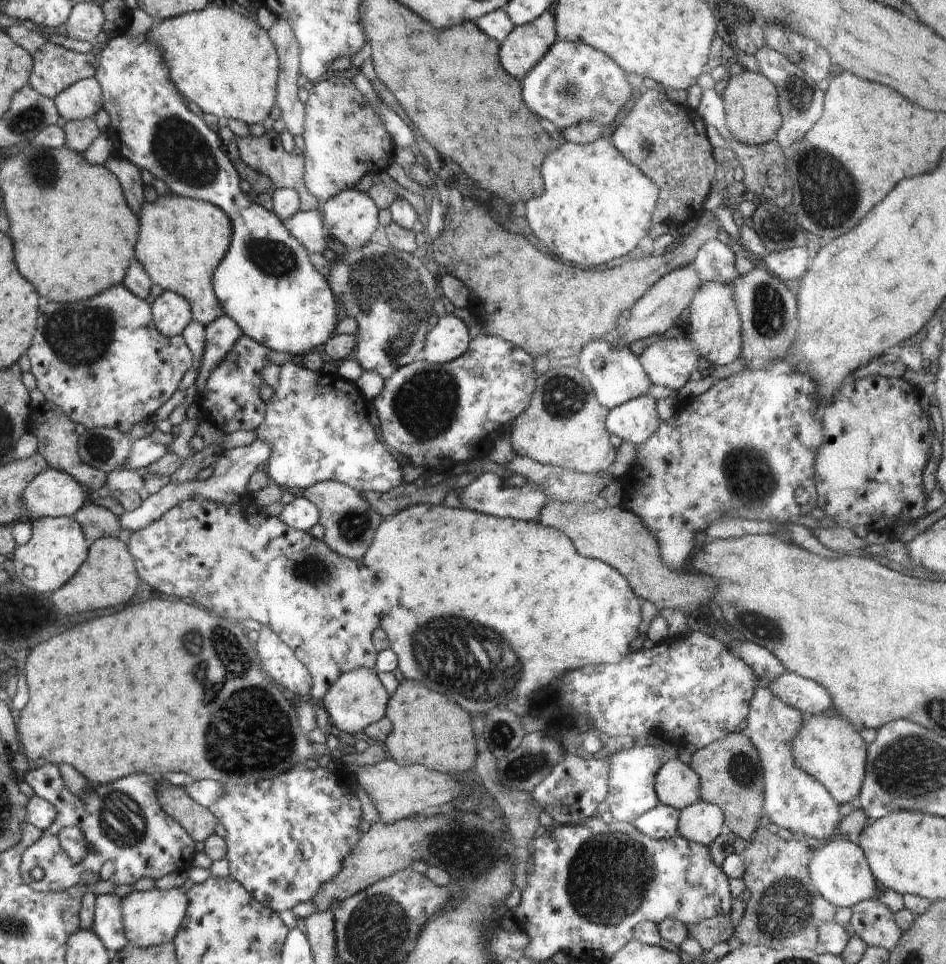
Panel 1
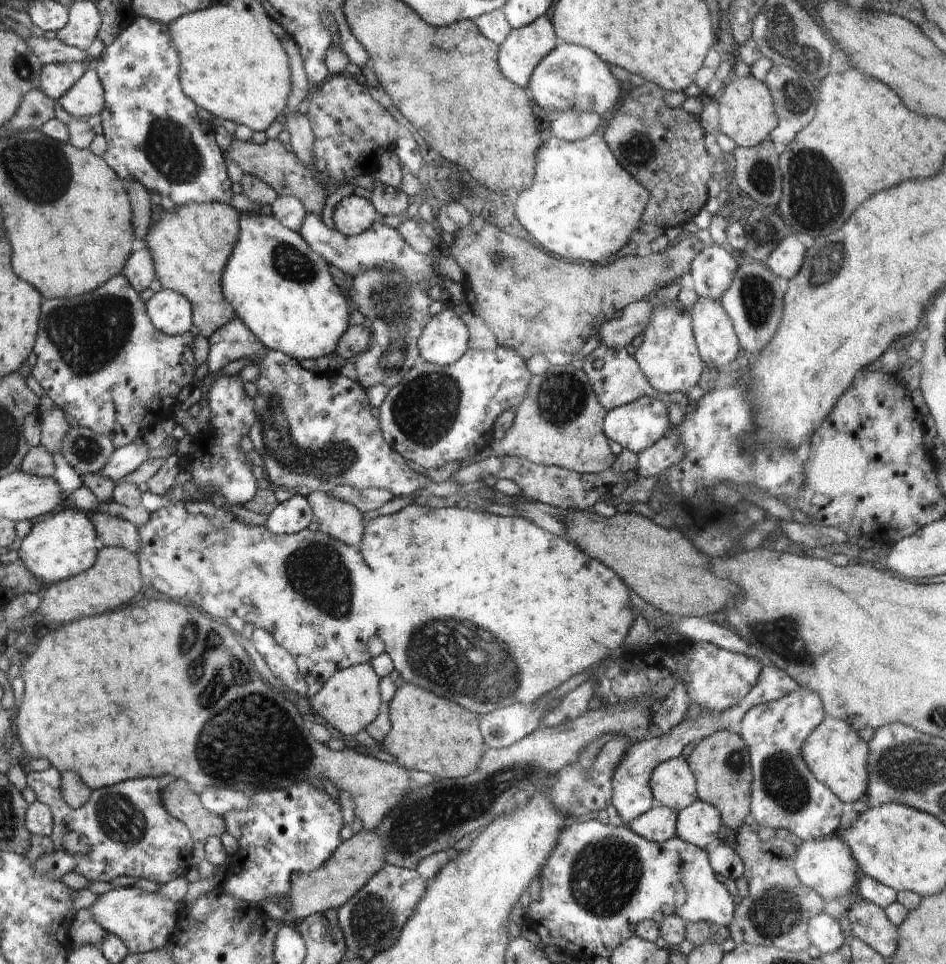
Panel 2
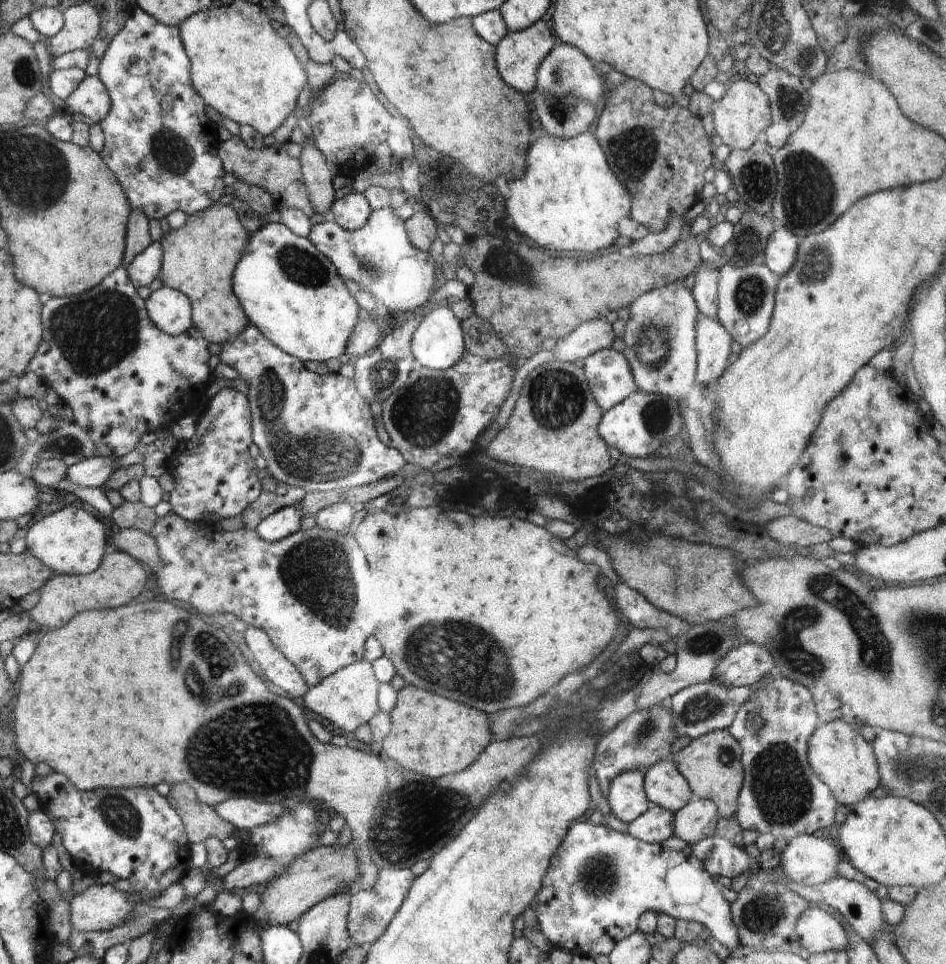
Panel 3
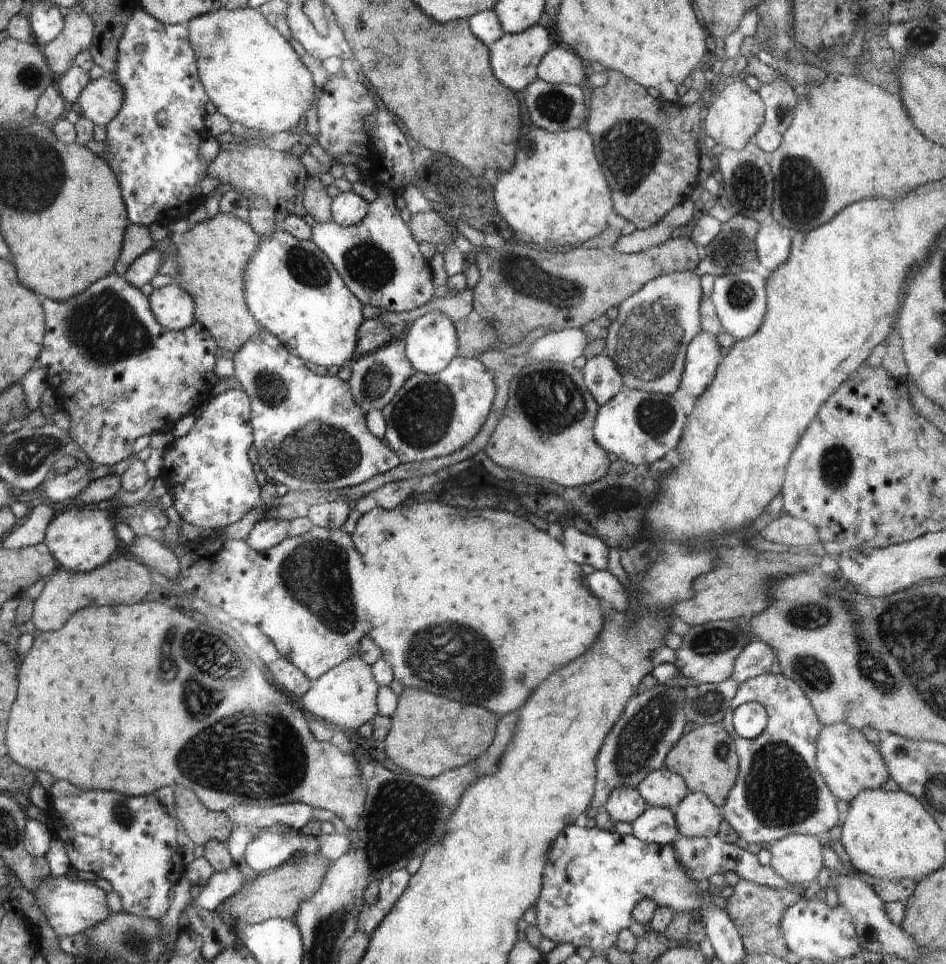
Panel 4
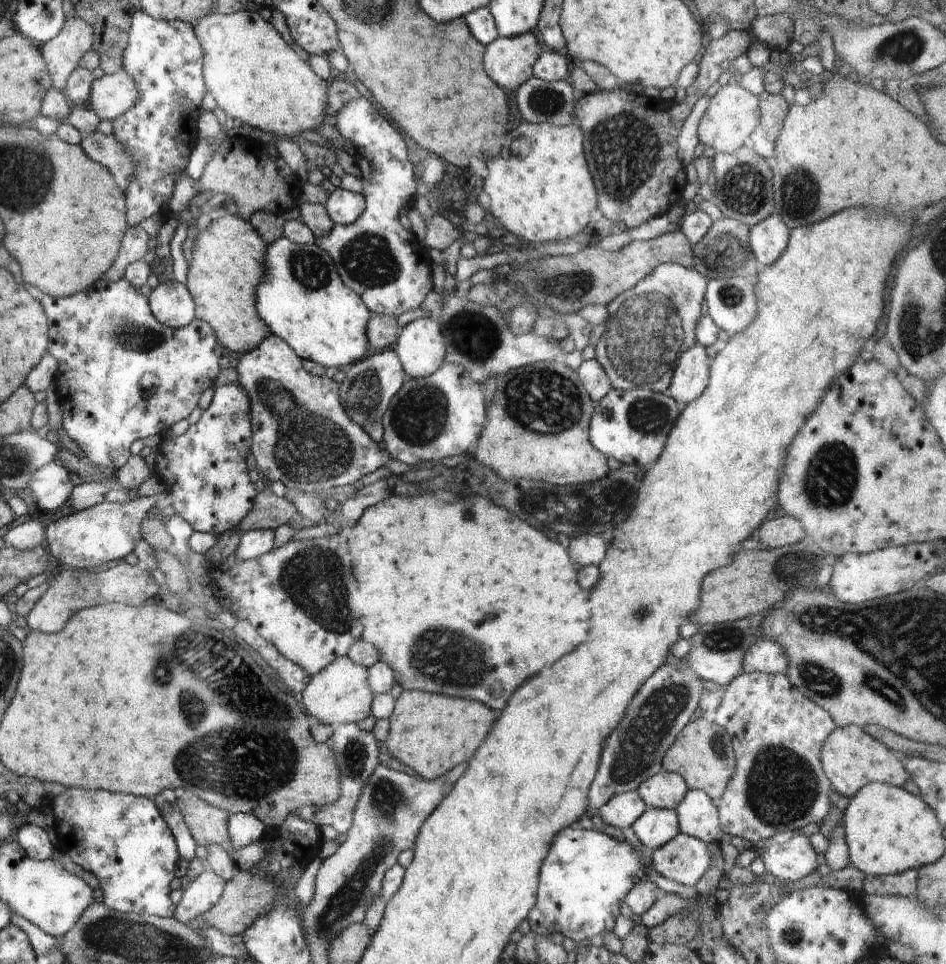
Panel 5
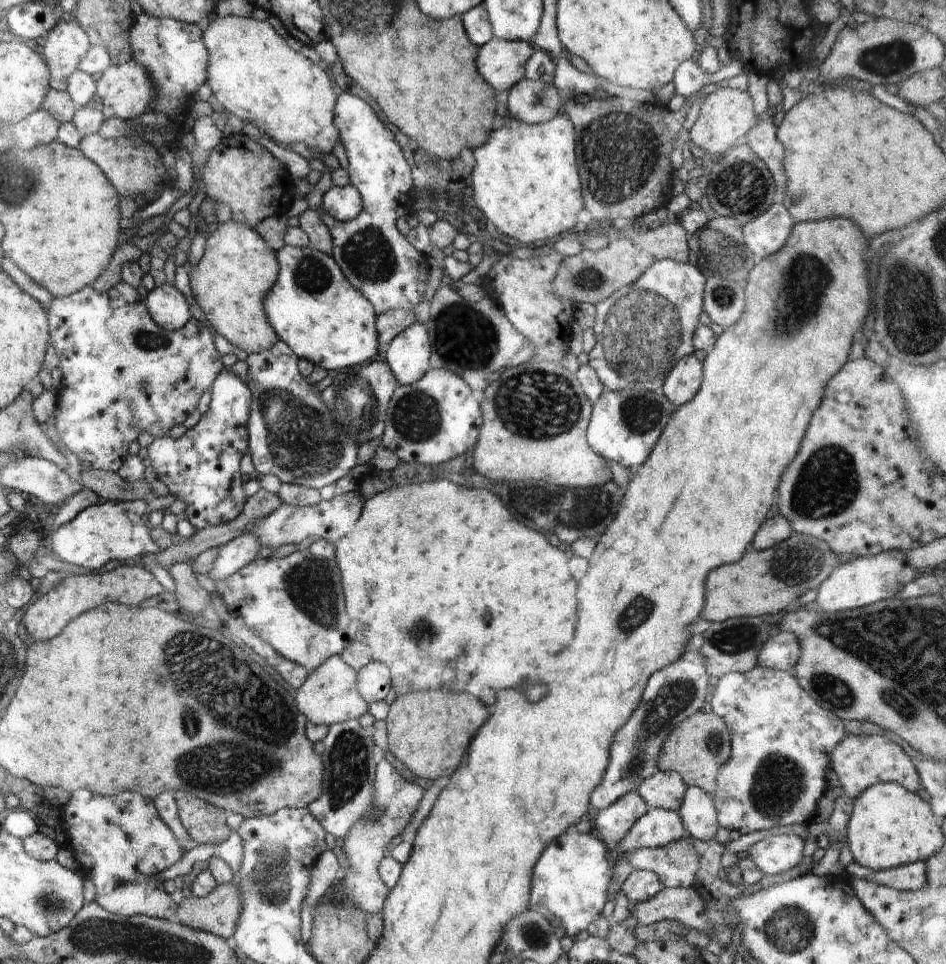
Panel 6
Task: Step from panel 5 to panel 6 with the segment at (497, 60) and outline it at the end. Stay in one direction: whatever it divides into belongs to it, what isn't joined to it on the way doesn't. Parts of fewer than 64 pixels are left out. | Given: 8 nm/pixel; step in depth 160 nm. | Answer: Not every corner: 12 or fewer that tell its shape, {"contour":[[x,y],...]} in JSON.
{"contour":[[493,36],[478,72],[500,92],[525,77],[535,47]]}

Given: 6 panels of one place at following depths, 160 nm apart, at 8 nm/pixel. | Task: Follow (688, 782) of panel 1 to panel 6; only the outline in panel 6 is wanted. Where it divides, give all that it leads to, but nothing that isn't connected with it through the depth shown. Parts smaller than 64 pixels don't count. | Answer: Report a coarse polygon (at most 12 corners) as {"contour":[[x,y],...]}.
{"contour":[[658,770],[637,792],[650,808],[678,812],[687,787]]}

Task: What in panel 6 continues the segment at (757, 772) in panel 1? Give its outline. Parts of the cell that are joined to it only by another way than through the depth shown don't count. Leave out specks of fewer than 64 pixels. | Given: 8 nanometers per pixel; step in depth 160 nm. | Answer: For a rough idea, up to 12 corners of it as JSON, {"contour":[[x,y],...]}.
{"contour":[[700,710],[667,736],[658,768],[713,795],[730,758],[724,721]]}

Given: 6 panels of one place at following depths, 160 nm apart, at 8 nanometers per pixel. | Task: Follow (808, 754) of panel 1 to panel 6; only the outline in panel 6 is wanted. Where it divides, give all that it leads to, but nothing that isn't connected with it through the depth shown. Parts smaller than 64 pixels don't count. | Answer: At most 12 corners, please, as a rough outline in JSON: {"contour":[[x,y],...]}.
{"contour":[[846,734],[830,753],[844,792],[876,783],[916,793],[911,752],[895,737]]}

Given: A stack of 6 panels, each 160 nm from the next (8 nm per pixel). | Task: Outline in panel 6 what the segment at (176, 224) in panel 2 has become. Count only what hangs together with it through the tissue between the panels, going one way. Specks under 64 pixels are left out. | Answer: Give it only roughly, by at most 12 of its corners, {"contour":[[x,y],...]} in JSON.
{"contour":[[233,218],[189,284],[206,322],[246,354],[279,340],[266,298],[277,255]]}

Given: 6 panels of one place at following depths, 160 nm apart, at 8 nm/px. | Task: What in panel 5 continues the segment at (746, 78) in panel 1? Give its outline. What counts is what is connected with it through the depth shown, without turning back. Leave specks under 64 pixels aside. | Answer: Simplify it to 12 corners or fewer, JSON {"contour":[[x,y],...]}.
{"contour":[[716,86],[698,123],[699,142],[716,153],[749,144],[759,95]]}

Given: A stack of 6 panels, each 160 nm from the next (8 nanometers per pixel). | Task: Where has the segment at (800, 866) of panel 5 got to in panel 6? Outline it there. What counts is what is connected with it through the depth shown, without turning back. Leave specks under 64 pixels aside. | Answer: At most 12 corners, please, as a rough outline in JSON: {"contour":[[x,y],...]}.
{"contour":[[777,832],[743,855],[764,874],[779,875],[804,862],[798,835]]}

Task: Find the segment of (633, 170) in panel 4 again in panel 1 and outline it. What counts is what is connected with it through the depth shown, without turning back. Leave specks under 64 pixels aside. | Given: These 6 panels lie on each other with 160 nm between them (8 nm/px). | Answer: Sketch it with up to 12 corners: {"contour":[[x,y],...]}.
{"contour":[[636,92],[612,144],[660,187],[653,223],[699,219],[717,162],[705,122]]}

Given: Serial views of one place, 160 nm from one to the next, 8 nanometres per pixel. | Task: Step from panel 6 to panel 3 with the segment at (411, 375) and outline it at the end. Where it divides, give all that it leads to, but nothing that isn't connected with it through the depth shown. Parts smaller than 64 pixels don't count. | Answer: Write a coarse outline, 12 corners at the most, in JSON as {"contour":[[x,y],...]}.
{"contour":[[431,306],[412,336],[417,367],[447,370],[466,352],[462,322]]}

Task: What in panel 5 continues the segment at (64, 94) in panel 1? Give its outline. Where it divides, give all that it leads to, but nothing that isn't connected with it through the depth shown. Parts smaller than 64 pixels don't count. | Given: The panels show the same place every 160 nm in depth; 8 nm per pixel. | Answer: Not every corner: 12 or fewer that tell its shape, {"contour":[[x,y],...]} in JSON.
{"contour":[[122,67],[94,80],[87,106],[115,121],[136,106],[136,80]]}

